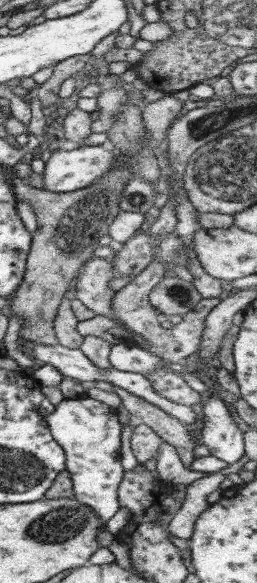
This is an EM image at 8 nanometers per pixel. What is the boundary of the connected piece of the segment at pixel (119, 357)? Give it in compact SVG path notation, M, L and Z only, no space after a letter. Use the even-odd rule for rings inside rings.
M127 342L113 345L109 361L118 370L146 374L165 365L159 356Z

